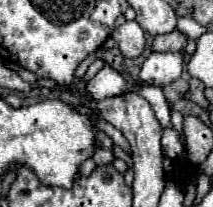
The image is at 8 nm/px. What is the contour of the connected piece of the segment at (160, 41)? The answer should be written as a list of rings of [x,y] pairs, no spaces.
[[[175,29],[173,33],[155,37],[153,51],[181,51],[185,47],[185,43],[187,43],[187,37],[179,29]]]

